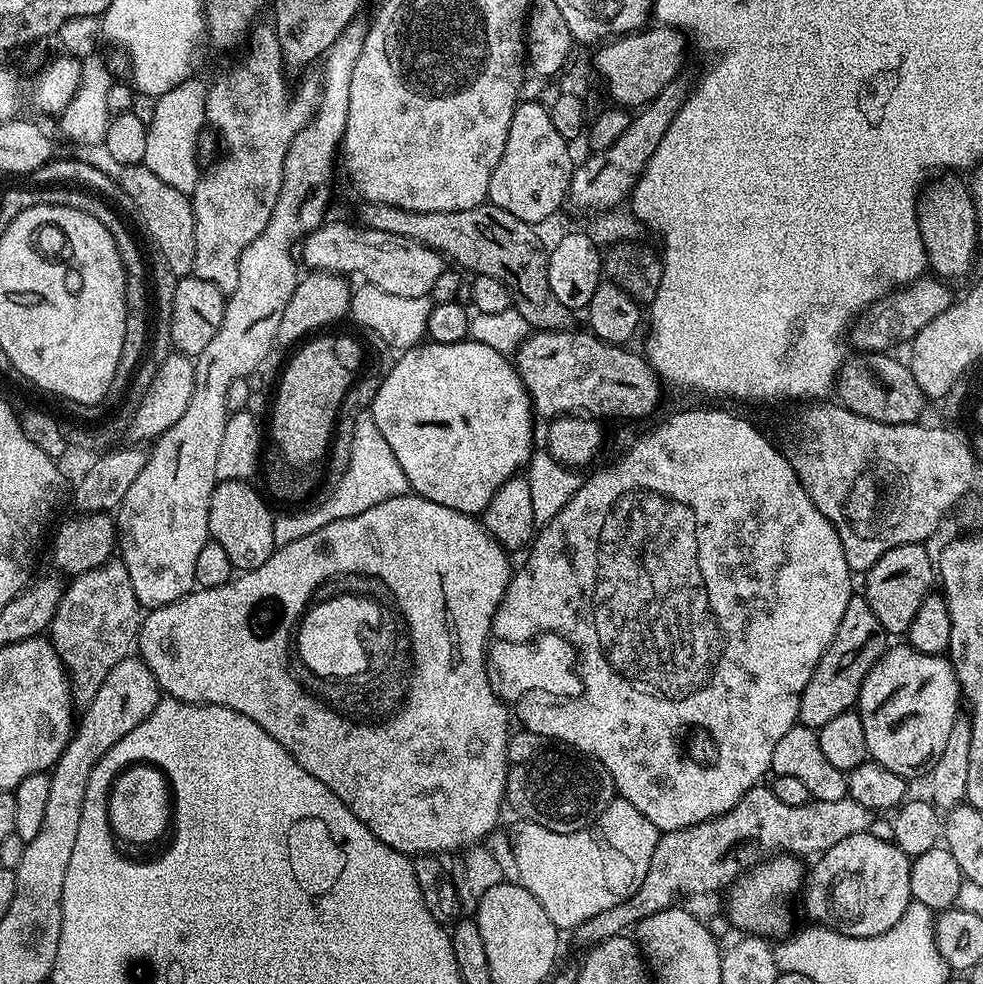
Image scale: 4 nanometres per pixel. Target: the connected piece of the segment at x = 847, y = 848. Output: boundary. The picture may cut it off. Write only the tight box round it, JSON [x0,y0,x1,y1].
[802,831,913,938]

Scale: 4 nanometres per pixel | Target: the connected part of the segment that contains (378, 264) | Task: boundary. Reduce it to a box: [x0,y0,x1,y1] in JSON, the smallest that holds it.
[298,220,446,298]

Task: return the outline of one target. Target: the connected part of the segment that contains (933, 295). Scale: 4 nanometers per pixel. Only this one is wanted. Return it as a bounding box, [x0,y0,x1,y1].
[851,274,954,353]

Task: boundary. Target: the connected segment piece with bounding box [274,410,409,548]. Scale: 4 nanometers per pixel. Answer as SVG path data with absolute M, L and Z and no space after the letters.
M364 410L364 413L350 424L350 431L354 434L354 446L350 446L350 466L346 466L346 474L342 474L342 478L331 489L332 493L317 508L308 506L303 510L288 510L285 511L288 512L285 516L275 517L274 542L277 548L286 546L306 534L314 534L314 530L330 522L362 514L362 510L370 510L370 506L378 506L378 502L403 496L409 491L406 474L402 466L398 466L398 458L394 458L390 442L382 438L382 430L378 430L371 411Z

